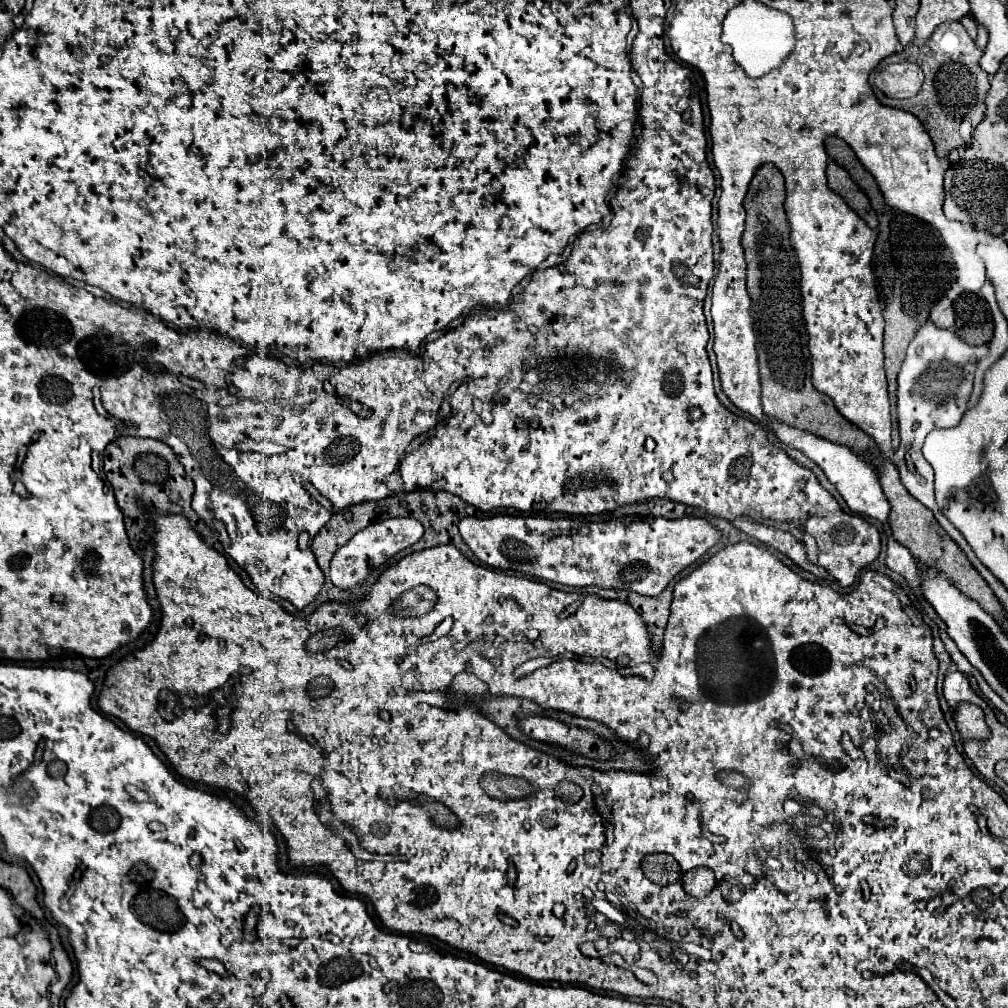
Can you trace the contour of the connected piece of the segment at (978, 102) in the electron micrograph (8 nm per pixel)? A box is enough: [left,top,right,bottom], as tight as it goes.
[883,22,989,158]

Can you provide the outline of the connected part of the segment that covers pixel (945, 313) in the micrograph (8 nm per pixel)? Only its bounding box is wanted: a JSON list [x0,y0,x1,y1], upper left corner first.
[931,298,955,328]

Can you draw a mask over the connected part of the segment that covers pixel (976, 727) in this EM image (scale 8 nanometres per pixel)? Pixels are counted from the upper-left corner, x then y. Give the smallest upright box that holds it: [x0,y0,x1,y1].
[955,704,989,740]

